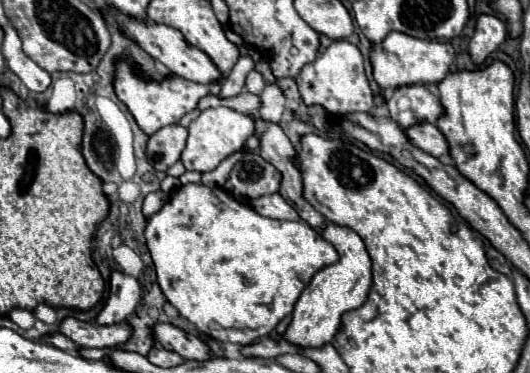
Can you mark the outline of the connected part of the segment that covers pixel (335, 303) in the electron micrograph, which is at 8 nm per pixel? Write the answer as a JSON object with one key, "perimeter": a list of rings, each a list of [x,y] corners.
{"perimeter":[[[327,220],[325,228],[319,230],[319,234],[335,246],[335,250],[339,252],[339,262],[321,268],[313,276],[313,280],[309,282],[309,286],[303,290],[303,294],[299,296],[295,304],[291,326],[283,334],[283,338],[287,338],[289,342],[299,344],[299,346],[311,346],[311,348],[319,348],[325,342],[333,340],[333,336],[339,330],[341,316],[347,310],[359,308],[367,300],[367,294],[373,282],[371,280],[371,258],[357,232],[353,232],[347,226],[339,226]]]}

